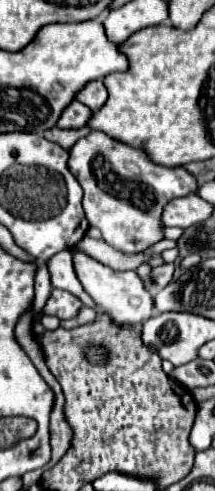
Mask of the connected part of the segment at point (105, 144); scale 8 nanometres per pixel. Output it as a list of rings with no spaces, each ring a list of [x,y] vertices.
[[[92,131],[70,149],[68,167],[84,189],[84,211],[86,211],[88,223],[92,227],[98,227],[102,233],[102,239],[108,245],[120,249],[122,253],[142,253],[148,247],[162,241],[164,225],[160,217],[162,217],[164,205],[174,197],[184,197],[184,195],[196,193],[198,189],[196,177],[192,177],[192,173],[188,173],[184,167],[156,165],[154,161],[148,161],[148,155],[142,149],[130,149],[130,145],[124,145],[114,137],[106,137],[102,131]]]

